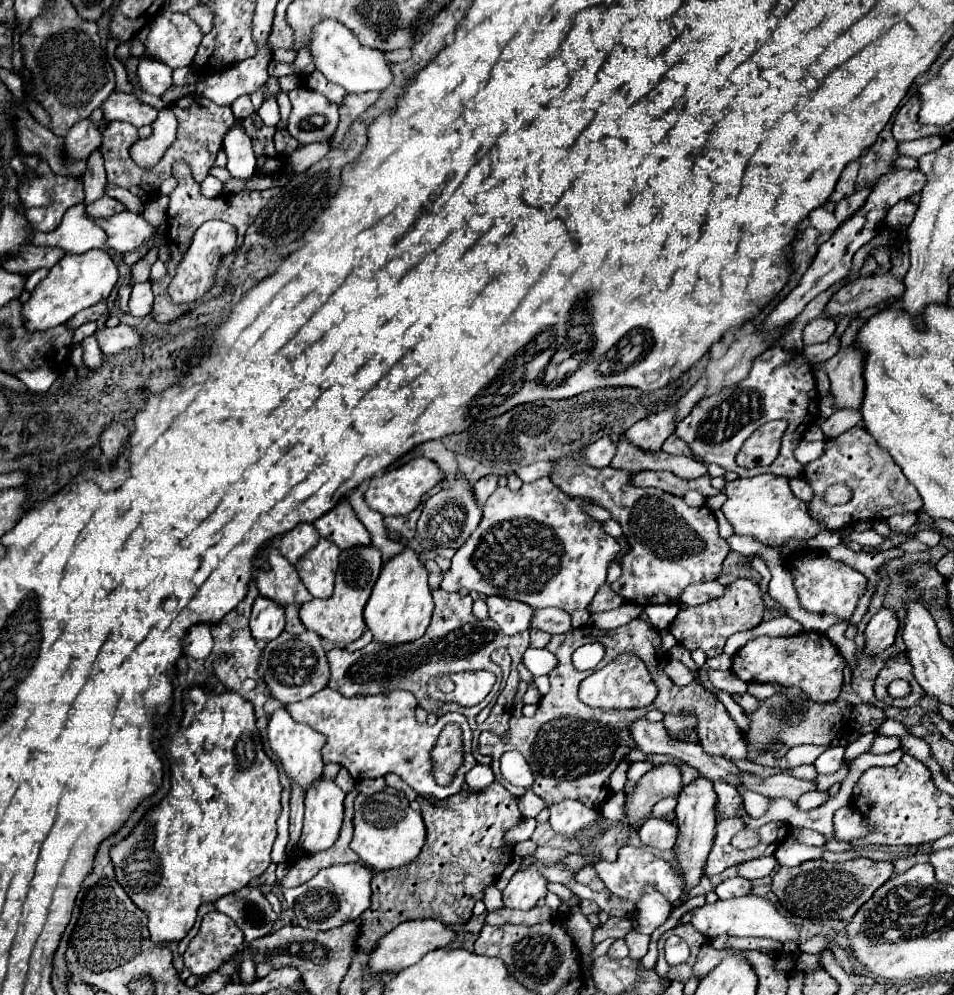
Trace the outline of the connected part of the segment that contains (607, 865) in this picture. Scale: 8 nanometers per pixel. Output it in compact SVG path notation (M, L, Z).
M621 847L619 849L619 857L617 861L599 861L593 865L593 869L597 871L597 875L603 879L605 887L609 891L613 891L615 895L619 895L621 899L629 899L629 901L637 901L639 893L643 891L643 885L655 885L665 897L667 901L677 901L683 893L683 881L681 877L671 869L671 865L659 857L655 857L653 853L649 853L647 849L639 849L639 847Z

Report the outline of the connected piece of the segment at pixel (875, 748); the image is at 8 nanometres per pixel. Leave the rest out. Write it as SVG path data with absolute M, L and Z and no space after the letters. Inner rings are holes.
M877 735L875 739L873 739L873 745L871 745L871 753L891 753L891 751L895 751L897 747L901 745L901 739L899 737L887 737L887 735Z

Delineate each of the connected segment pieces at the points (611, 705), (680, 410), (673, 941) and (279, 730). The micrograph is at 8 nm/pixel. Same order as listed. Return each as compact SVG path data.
M623 653L621 657L613 659L607 663L603 669L597 669L593 675L589 675L581 689L579 689L579 699L591 707L599 709L635 709L635 707L647 707L655 701L657 697L657 687L651 679L651 673L647 671L645 663L633 655L633 653Z
M703 375L703 377L701 377L701 383L699 383L699 385L695 385L695 389L691 389L683 399L679 399L679 401L677 401L675 423L683 421L683 419L691 413L691 409L693 409L693 407L695 407L695 403L699 401L699 397L705 393L705 383L707 383L707 377Z
M673 935L673 937L669 937L665 941L665 955L667 955L667 963L669 965L683 963L689 957L689 947L687 947L687 943L681 937Z
M279 707L269 719L269 743L271 751L279 757L289 781L303 787L303 791L307 791L317 779L321 779L323 761L319 757L319 749L323 747L323 737L319 737L319 733L315 733L313 729L307 729L307 725L291 721L291 715L283 707Z

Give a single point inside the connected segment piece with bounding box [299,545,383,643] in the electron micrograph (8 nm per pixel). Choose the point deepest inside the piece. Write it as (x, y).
(339, 619)

